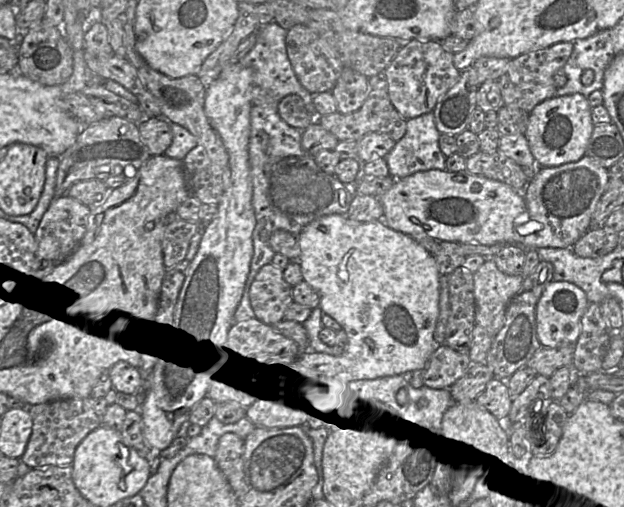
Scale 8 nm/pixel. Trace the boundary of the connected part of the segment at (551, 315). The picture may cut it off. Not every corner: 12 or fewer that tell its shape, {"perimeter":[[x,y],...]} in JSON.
{"perimeter":[[551,281],[536,306],[542,347],[575,345],[585,292]]}

